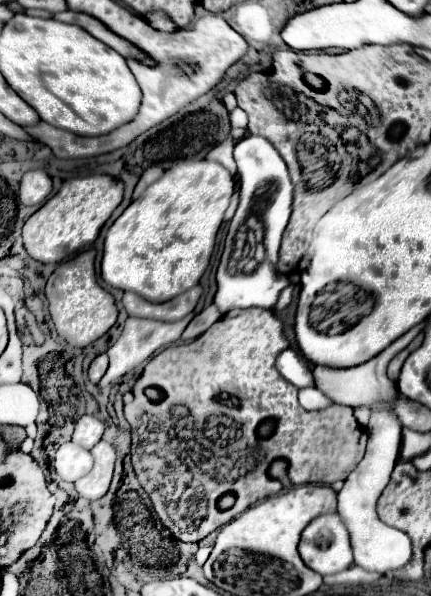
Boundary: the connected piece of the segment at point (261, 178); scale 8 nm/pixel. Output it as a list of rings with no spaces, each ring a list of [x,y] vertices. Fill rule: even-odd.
[[[243,137],[235,145],[235,161],[239,167],[239,207],[229,223],[225,249],[217,269],[217,293],[213,303],[225,315],[233,309],[263,307],[273,309],[277,295],[289,285],[285,275],[277,271],[277,251],[283,229],[291,215],[293,183],[285,161],[265,137]],[[283,199],[283,203],[259,201]]]

